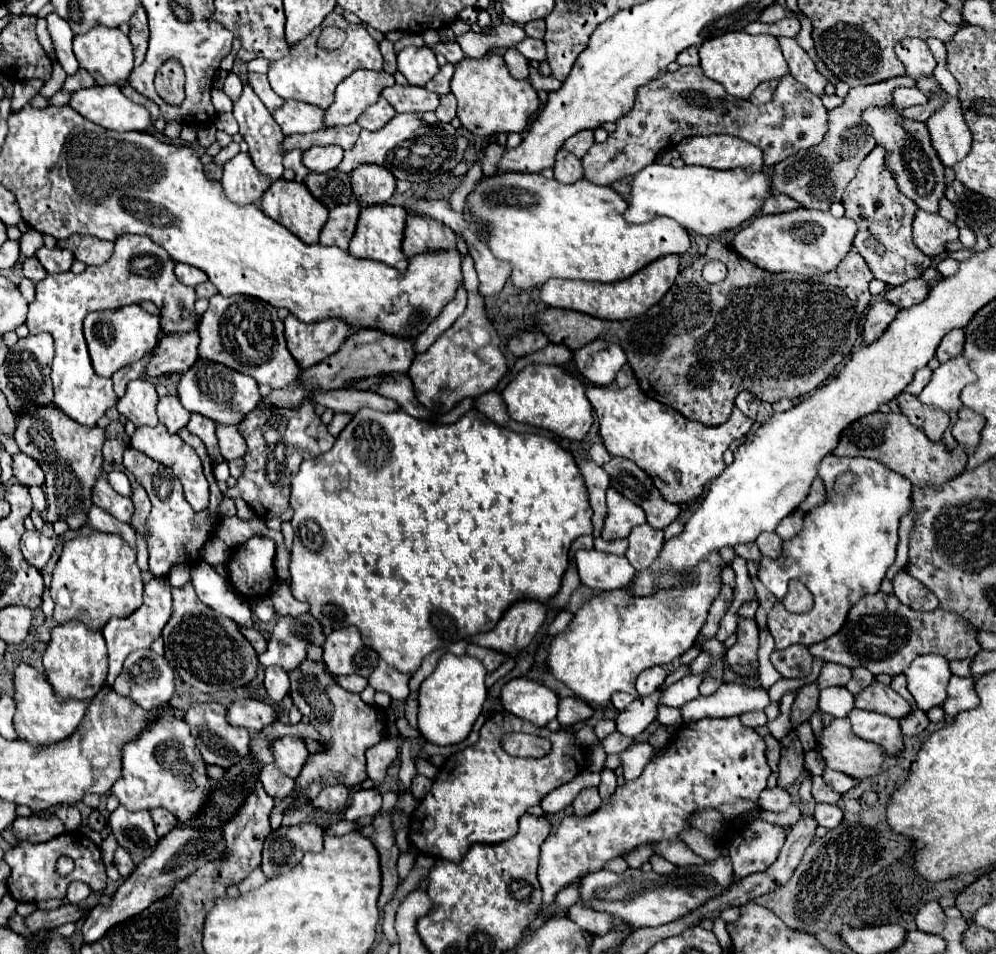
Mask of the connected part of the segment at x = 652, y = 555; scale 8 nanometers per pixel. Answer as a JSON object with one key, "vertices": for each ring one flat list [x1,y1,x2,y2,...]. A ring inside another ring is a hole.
{"vertices":[[648,523,636,525,628,535,626,559,632,563,634,569,644,569,648,567,648,563,652,563,652,559,656,559,662,541,662,531,652,529]]}

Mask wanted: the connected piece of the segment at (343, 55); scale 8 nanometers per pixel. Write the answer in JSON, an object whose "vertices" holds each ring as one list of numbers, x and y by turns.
{"vertices":[[332,11,322,23,322,27,330,25,342,27,348,33,346,43,340,49,336,49,336,51,320,51,316,47,316,39,318,39,318,31,320,29,316,29,308,37,304,37,296,45,292,45,290,47,290,53,284,59,270,63,268,79,270,79,272,89,282,99,296,99,296,101,304,101,304,103,316,105,320,109,326,109,326,107,332,105,336,85,342,79,346,79,350,73,354,73,356,69,374,69,374,71,380,71,382,69,382,63,384,61,382,61,382,53,378,49,378,43,368,35,368,31,362,25,348,23,336,11]]}

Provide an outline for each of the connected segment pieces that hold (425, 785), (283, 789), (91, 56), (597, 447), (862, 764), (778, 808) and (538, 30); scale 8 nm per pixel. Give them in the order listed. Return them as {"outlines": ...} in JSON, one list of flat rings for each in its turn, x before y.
{"outlines":[[[416,775,412,779,412,795,420,801,430,791,430,785,432,785,432,779,428,779,424,775]],[[272,765,264,767,264,771,260,775,260,781,262,781,266,793,276,801,294,793,294,787,296,787,292,779,288,779,282,771,276,771,276,767,272,767]],[[96,25,84,35,74,37,74,55,80,63,82,69,86,69,98,85,108,85,108,83,118,83,126,79,132,69,134,69,134,55,132,55,132,43,128,35,124,35,120,29]],[[600,441,592,445,592,449,590,449,590,455,592,455,592,461,594,461,594,463,598,463,598,465,604,465,606,461,610,461,610,453,606,451,604,443,600,443]],[[834,719,832,725,824,727,824,733,822,733,820,741,818,741,818,747,820,747,820,753,822,753,822,757,824,757,824,761,826,761,826,765,830,769,842,771,842,773,846,773,846,775,850,775,850,777,854,777,858,781,878,775,880,769,882,769,882,763,886,759,882,747,854,735,848,719]],[[776,787,776,789,766,789,760,793,760,809,762,811,772,811,772,813,782,813,792,805,792,797,788,795,786,789]],[[540,19,540,21,526,23,526,25,524,25,524,31,528,33,528,37,542,39,542,37,544,37,544,31,546,31,546,21,544,21,544,19]]]}

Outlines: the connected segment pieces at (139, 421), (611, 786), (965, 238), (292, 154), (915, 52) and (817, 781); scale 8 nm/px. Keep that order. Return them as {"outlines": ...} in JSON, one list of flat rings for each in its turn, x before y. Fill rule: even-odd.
{"outlines":[[[136,379,128,383,126,395,118,399,118,411,130,419,136,427,138,425,158,425,158,415,156,415,156,389,150,381,146,379]],[[602,769,600,777,602,777,602,781,598,785,600,787,600,795,602,795,602,799,608,799,616,789,616,773,612,769]],[[956,219,956,225,958,225,958,229,960,229,960,243,966,247,966,249,972,249,974,247,974,243,976,243,976,235,968,229,968,227,964,227,964,223,960,223,960,219]],[[290,149,284,155,284,167,296,171,296,181,302,181,304,175,306,175,306,165,300,161,300,157,302,157,302,151,300,149]],[[922,39,900,41,896,45,896,55,904,63,906,75,912,77,914,81,930,77,936,67,936,59,934,59,932,51,928,49,926,41,922,41]],[[812,777,812,797,816,803,838,803,840,799,840,795,836,795,822,777]]]}

